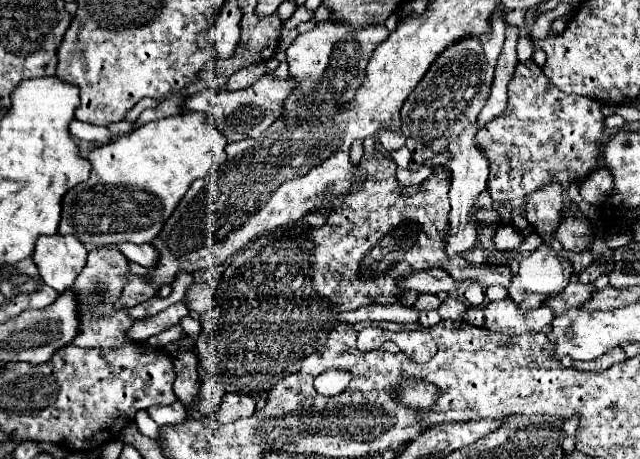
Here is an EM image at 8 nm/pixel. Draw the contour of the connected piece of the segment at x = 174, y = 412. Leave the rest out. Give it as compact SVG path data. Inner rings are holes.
M179 399L175 403L171 403L171 405L153 405L153 407L149 407L149 417L159 425L183 423L187 419L185 407L183 407L183 403Z

